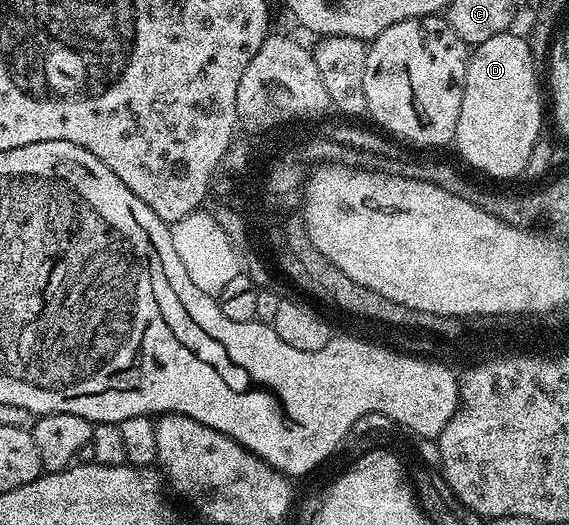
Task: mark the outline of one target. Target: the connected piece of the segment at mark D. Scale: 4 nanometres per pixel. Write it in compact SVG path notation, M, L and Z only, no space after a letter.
M508 31L501 35L493 35L493 39L485 39L485 43L474 46L470 50L467 62L467 74L463 84L463 98L461 99L461 115L457 119L457 131L453 142L454 148L459 148L459 153L475 169L480 169L483 173L488 173L491 177L515 177L520 172L526 170L531 153L540 144L539 132L543 129L543 117L545 121L545 97L541 92L541 77L533 63L531 54L531 43L526 36L518 37L515 31Z

